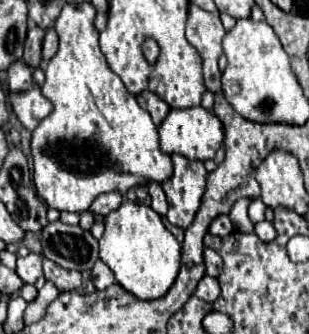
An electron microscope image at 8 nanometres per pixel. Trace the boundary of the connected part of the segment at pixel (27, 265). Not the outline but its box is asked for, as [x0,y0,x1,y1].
[17,253,43,283]

